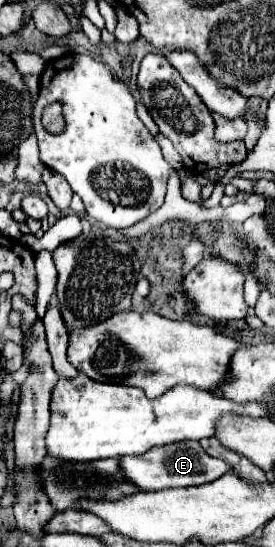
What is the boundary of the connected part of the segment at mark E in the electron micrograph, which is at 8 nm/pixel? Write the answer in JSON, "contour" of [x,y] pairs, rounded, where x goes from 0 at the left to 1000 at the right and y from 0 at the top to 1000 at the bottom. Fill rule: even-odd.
{"contour":[[[651,808],[615,812],[585,819],[556,819],[520,834],[447,834],[440,837],[440,859],[447,870],[498,885],[505,892],[527,892],[542,899],[600,896],[600,892],[680,892],[680,888],[731,888],[789,878],[818,863],[840,859],[840,852],[796,837],[767,837],[738,826],[724,808]]]}

